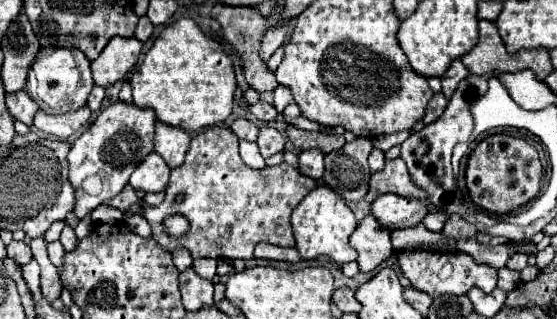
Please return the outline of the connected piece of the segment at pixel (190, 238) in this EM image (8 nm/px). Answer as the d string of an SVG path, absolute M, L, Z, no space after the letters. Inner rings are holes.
M210 127L192 137L184 165L172 169L166 199L152 207L140 201L140 215L154 229L154 239L168 251L176 247L190 249L194 259L252 259L258 243L294 247L290 225L292 209L316 187L316 181L300 175L294 167L282 163L274 171L254 171L238 155L238 139L226 127ZM182 215L188 219L188 233L180 239L166 237L164 219Z

